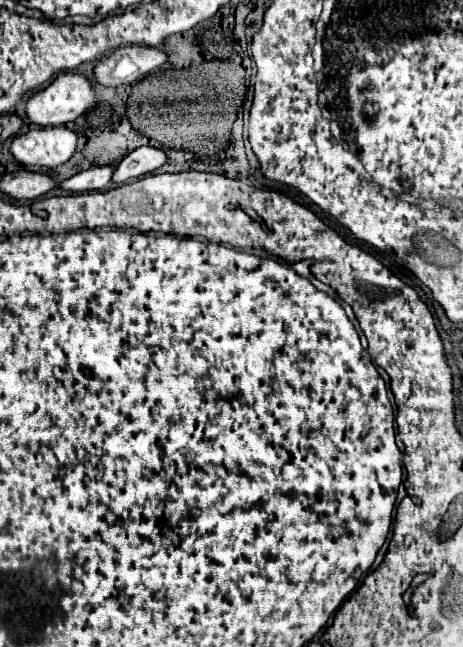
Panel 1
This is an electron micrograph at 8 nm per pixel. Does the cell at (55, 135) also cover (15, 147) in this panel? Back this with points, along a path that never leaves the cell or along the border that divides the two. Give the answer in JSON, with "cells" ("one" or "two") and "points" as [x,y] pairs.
{"cells":"one","points":[[30,135]]}

